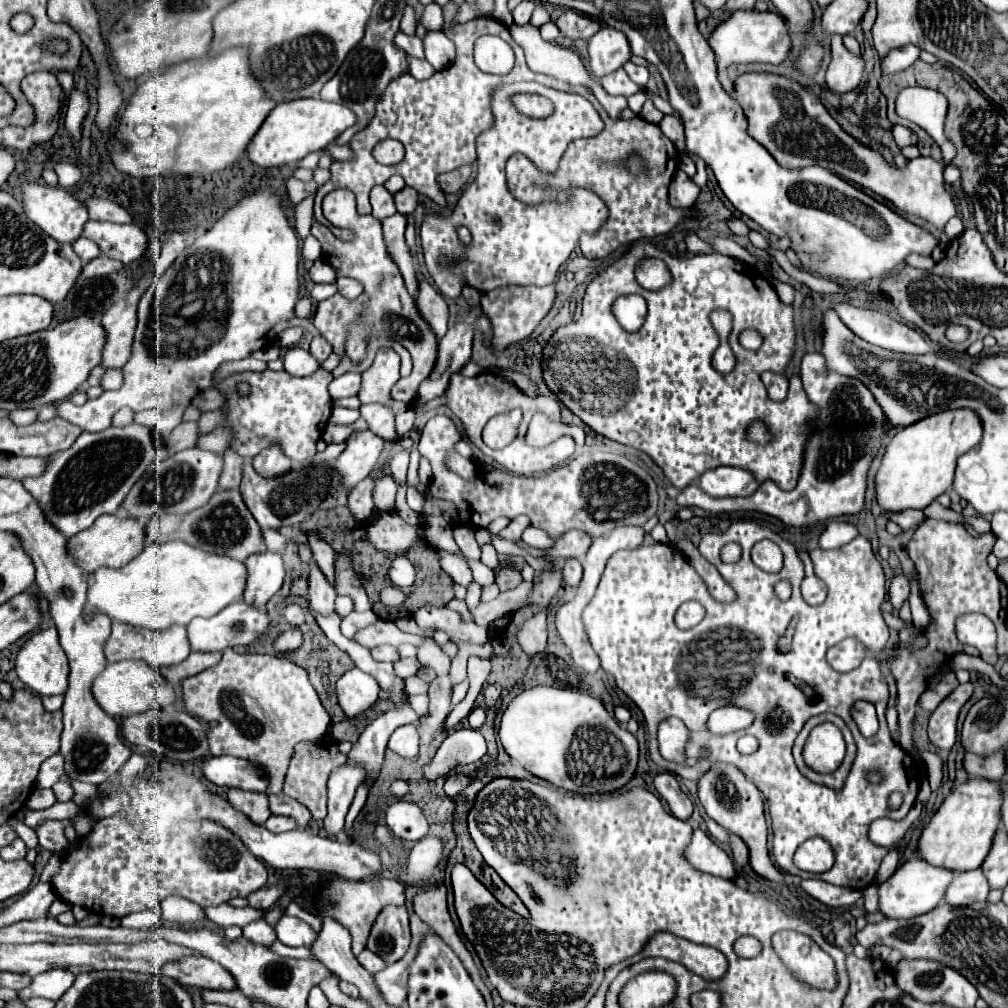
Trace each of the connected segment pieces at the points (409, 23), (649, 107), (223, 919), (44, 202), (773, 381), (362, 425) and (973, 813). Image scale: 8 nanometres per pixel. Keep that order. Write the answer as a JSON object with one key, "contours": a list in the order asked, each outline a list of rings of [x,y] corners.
{"contours":[[[[406,7],[406,13],[404,13],[402,23],[400,23],[400,29],[406,35],[416,35],[416,21],[414,21],[414,9],[412,7]]],[[[648,95],[648,101],[644,103],[644,107],[642,107],[642,111],[640,111],[640,117],[646,119],[646,121],[650,121],[650,123],[660,123],[660,119],[664,117],[662,111],[658,111],[658,109],[654,107],[650,95]]],[[[226,903],[216,905],[216,907],[204,907],[204,911],[206,911],[206,917],[210,921],[214,921],[218,927],[228,927],[228,925],[244,927],[246,923],[262,917],[262,911],[258,911],[258,909],[252,909],[252,907],[238,909],[238,907],[230,907]]],[[[24,183],[22,201],[24,201],[24,211],[26,211],[28,219],[32,219],[44,233],[48,233],[52,239],[56,239],[60,243],[74,243],[80,237],[84,223],[88,221],[88,213],[84,209],[84,205],[74,195],[66,193],[60,187]]],[[[762,373],[762,381],[768,389],[768,397],[772,401],[784,401],[788,397],[788,379],[784,375],[774,375],[774,373]]],[[[360,417],[356,423],[350,423],[350,425],[336,425],[336,423],[328,423],[326,429],[322,431],[322,439],[326,443],[342,443],[346,441],[352,433],[356,431],[366,431],[368,429],[368,423]]],[[[970,777],[958,785],[940,805],[936,815],[924,827],[918,841],[918,853],[932,865],[948,867],[952,871],[972,871],[982,867],[982,859],[990,853],[990,843],[994,841],[994,831],[1002,821],[1002,799],[1006,791],[1000,781],[990,781],[982,777]]]]}

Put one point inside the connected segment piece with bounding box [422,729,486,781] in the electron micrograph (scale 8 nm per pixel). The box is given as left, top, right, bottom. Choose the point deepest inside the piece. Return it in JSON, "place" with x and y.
{"place":[464,746]}

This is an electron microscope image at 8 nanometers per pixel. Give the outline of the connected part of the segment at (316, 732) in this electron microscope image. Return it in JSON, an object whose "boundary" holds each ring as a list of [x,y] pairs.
{"boundary":[[[224,651],[222,661],[190,679],[182,681],[182,693],[186,709],[208,723],[210,753],[212,755],[234,755],[240,759],[254,761],[264,767],[270,779],[270,791],[280,793],[286,777],[288,763],[294,755],[294,745],[304,739],[318,739],[326,733],[330,725],[330,715],[326,713],[320,697],[308,681],[308,673],[296,663],[274,657],[274,655],[242,655],[236,651]]]}

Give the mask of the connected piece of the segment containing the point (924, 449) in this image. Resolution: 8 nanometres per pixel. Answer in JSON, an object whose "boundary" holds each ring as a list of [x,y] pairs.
{"boundary":[[[948,409],[928,415],[902,431],[886,445],[882,465],[876,473],[876,497],[884,511],[926,509],[954,483],[956,459],[982,441],[982,421],[970,409]]]}

